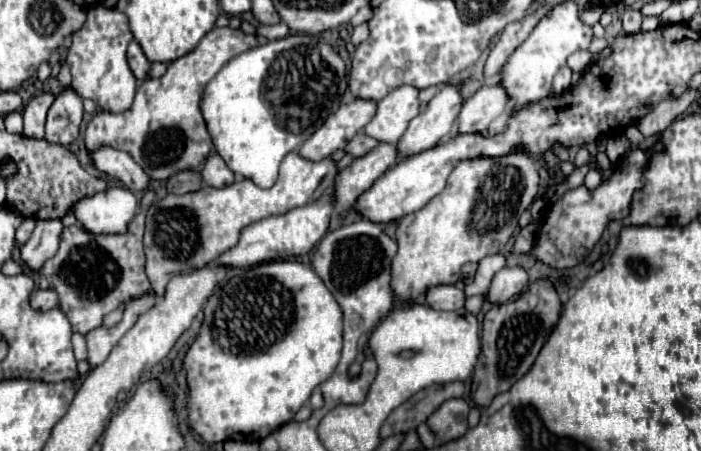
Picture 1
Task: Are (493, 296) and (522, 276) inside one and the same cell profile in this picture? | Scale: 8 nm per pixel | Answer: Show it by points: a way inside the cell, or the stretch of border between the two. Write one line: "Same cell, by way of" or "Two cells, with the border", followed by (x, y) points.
Same cell, by way of (500, 279)

